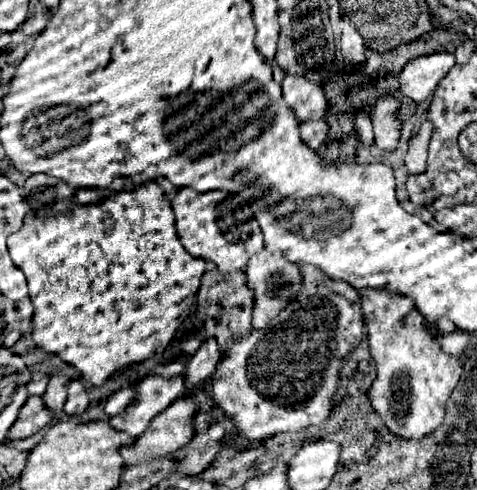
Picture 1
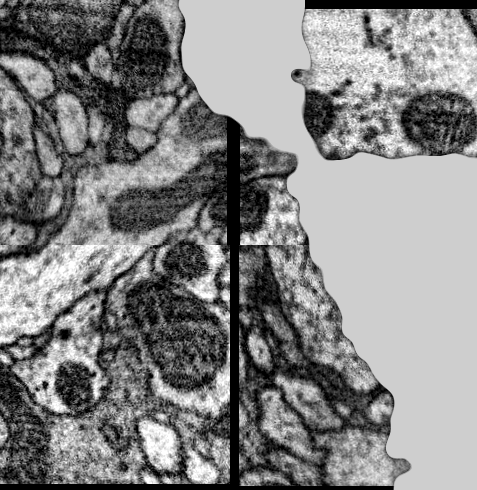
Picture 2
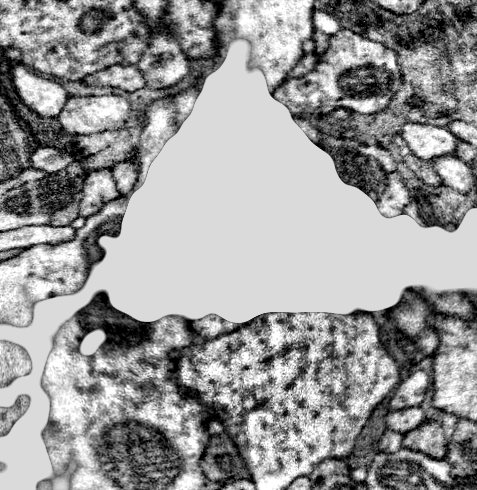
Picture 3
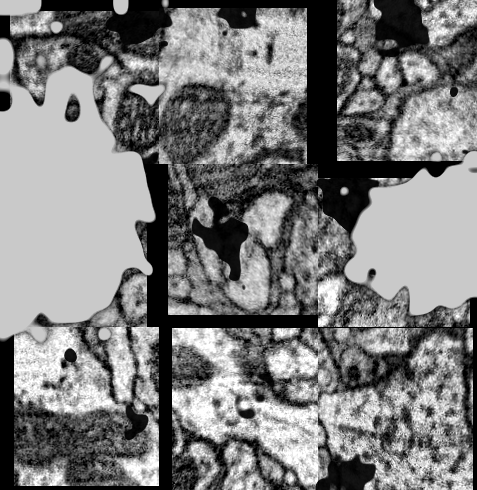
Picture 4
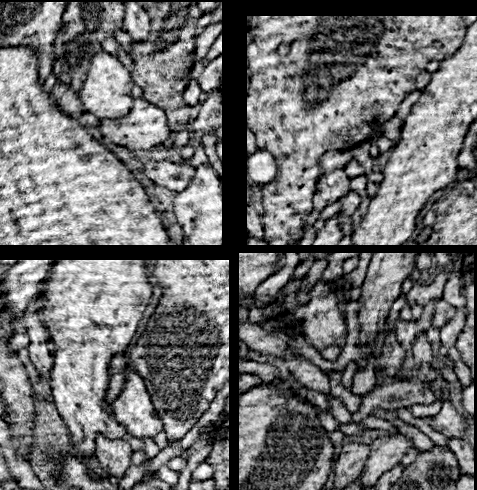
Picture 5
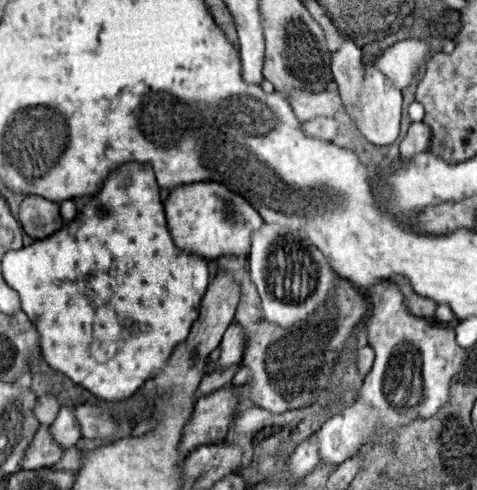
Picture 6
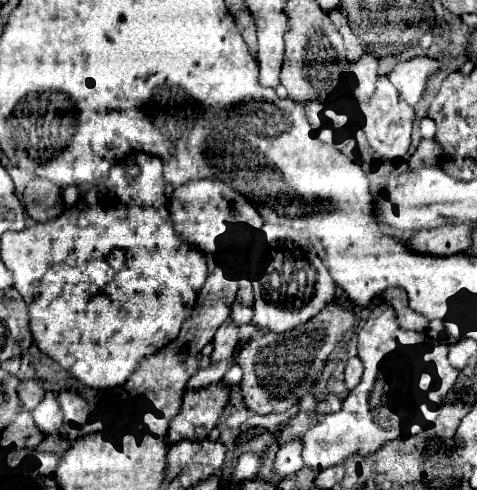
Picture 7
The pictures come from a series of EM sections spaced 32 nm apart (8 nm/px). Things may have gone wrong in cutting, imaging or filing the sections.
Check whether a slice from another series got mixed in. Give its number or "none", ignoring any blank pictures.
5

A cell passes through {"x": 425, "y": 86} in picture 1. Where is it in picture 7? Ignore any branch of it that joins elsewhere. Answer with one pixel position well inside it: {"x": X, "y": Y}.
{"x": 411, "y": 79}

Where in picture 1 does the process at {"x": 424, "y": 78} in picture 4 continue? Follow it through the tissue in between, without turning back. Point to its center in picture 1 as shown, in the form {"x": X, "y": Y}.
{"x": 78, "y": 400}

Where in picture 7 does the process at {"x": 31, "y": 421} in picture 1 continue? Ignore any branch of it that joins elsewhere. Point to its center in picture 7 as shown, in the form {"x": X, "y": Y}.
{"x": 22, "y": 435}

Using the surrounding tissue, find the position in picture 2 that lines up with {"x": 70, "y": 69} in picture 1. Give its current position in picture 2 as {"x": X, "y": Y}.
{"x": 430, "y": 57}

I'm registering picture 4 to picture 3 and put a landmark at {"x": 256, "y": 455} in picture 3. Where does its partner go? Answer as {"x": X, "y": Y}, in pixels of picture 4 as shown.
{"x": 354, "y": 402}

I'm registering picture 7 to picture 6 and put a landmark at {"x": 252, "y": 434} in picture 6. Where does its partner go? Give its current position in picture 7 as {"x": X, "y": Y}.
{"x": 235, "y": 434}

